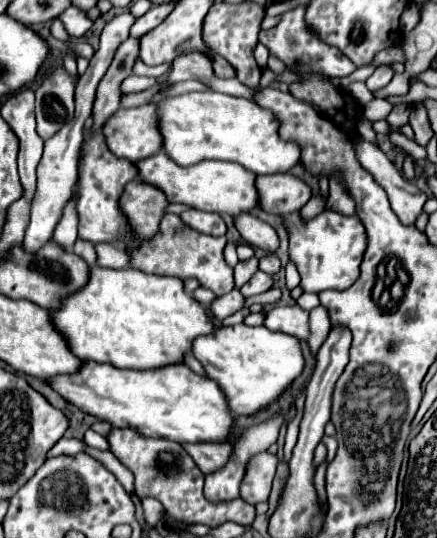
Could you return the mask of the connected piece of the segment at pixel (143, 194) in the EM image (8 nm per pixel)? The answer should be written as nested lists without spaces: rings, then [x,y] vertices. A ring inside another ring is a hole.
[[[134,179],[126,185],[120,203],[132,221],[132,229],[136,229],[140,237],[152,237],[158,231],[158,221],[166,215],[168,205],[170,201],[164,191],[154,185],[146,185],[140,179]]]

